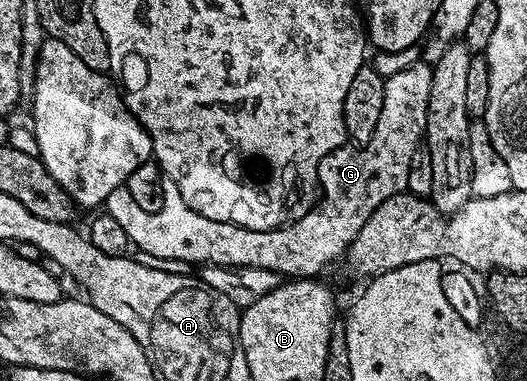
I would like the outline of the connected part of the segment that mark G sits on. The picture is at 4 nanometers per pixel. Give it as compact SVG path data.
M418 60L411 63L407 69L400 70L398 74L390 74L385 78L385 91L383 92L383 112L379 115L379 125L375 128L375 136L371 136L369 142L364 143L360 148L353 148L357 150L340 150L341 148L334 148L330 155L323 156L323 160L317 165L317 173L321 175L322 188L319 194L319 201L313 207L311 212L306 212L304 216L298 218L288 224L282 224L275 230L248 230L242 226L237 226L233 229L233 244L223 244L219 242L219 238L209 238L211 234L207 234L207 238L201 240L201 236L205 234L199 234L199 226L197 230L193 230L189 226L189 230L181 230L181 228L173 228L169 226L171 220L167 222L167 218L163 218L161 222L153 222L153 218L147 212L143 212L143 208L139 208L139 204L135 204L135 200L131 200L131 192L127 192L125 189L116 190L111 192L111 196L107 196L107 200L103 203L104 213L110 214L116 222L123 228L123 232L127 232L130 243L138 251L143 253L150 253L153 256L170 258L171 260L185 260L194 264L204 264L207 266L250 266L251 268L267 268L271 272L275 272L279 276L317 276L320 275L320 270L324 266L329 266L337 257L344 255L348 251L349 245L355 240L355 236L359 236L359 228L363 228L363 224L367 224L367 220L371 216L371 212L375 212L375 208L379 208L379 204L383 204L383 200L387 200L391 196L402 193L406 189L408 184L408 173L411 172L412 166L415 161L415 155L418 153L419 148L423 142L423 135L425 133L425 121L427 120L428 97L431 93L431 80L432 80L433 67L430 63L424 60Z

